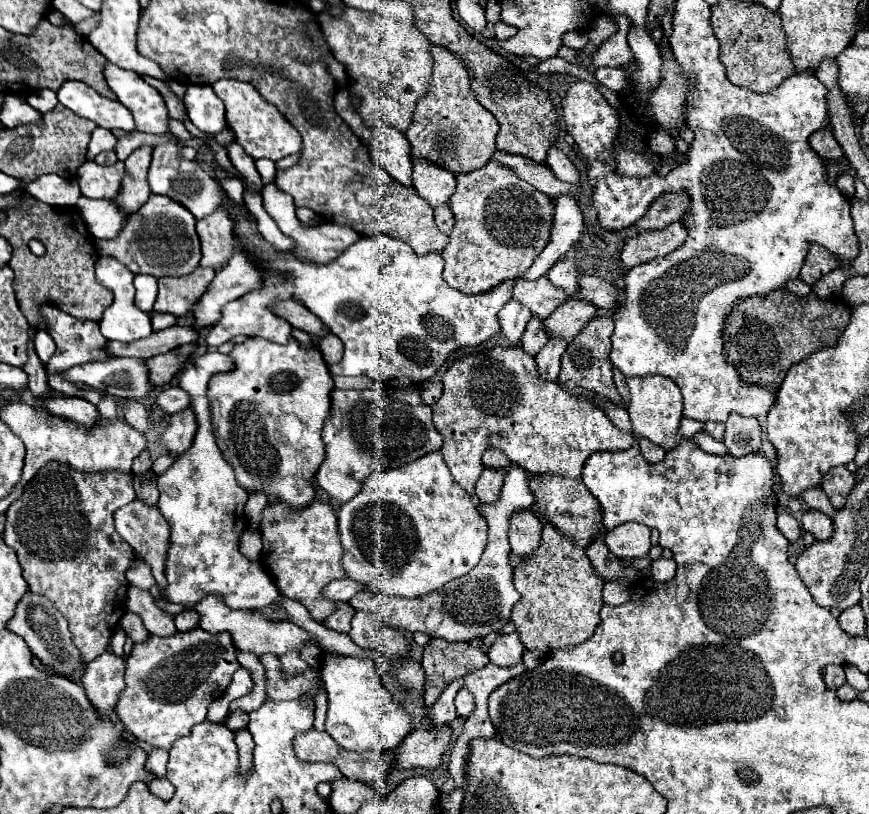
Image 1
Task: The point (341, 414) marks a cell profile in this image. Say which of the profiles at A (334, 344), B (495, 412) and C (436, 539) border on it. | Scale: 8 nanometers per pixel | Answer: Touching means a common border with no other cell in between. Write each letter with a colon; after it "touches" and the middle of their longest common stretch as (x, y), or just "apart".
A: apart
B: touches (437, 429)
C: touches (386, 469)

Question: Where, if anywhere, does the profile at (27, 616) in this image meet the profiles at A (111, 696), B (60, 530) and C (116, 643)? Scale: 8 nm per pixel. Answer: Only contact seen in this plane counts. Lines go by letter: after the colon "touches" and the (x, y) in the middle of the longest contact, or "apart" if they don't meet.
A: touches (81, 673)
B: touches (64, 618)
C: apart

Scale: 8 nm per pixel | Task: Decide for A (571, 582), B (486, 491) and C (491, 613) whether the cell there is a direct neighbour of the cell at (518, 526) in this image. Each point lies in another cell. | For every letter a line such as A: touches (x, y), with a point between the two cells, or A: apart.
A: touches (537, 546)
B: apart
C: touches (508, 528)

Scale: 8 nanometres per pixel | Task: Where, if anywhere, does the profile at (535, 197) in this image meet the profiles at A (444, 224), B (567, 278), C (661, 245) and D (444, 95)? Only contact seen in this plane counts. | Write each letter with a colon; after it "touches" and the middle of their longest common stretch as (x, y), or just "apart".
A: touches (453, 217)
B: apart
C: apart
D: touches (473, 169)

